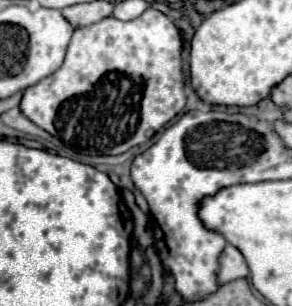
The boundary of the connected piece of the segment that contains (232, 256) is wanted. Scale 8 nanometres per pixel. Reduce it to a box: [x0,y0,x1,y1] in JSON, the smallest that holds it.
[219,245,249,285]

